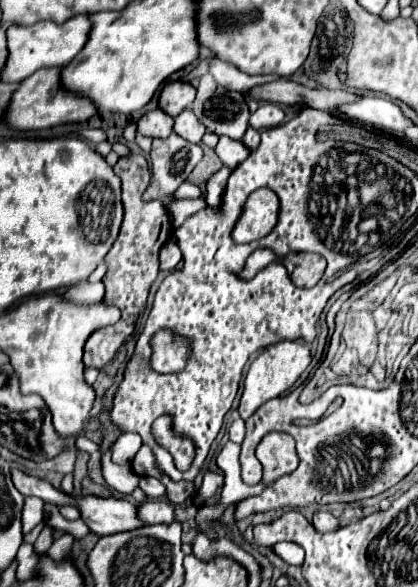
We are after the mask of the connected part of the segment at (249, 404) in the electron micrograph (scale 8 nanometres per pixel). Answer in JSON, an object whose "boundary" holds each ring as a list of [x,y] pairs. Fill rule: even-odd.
{"boundary":[[[281,341],[275,343],[271,347],[267,347],[249,367],[247,377],[245,377],[245,387],[243,387],[243,395],[241,395],[241,403],[239,403],[239,415],[243,419],[249,419],[263,403],[267,403],[273,397],[283,395],[285,391],[289,391],[293,387],[293,383],[301,377],[301,373],[307,369],[307,365],[311,363],[311,353],[305,345],[295,343],[295,341]]]}

